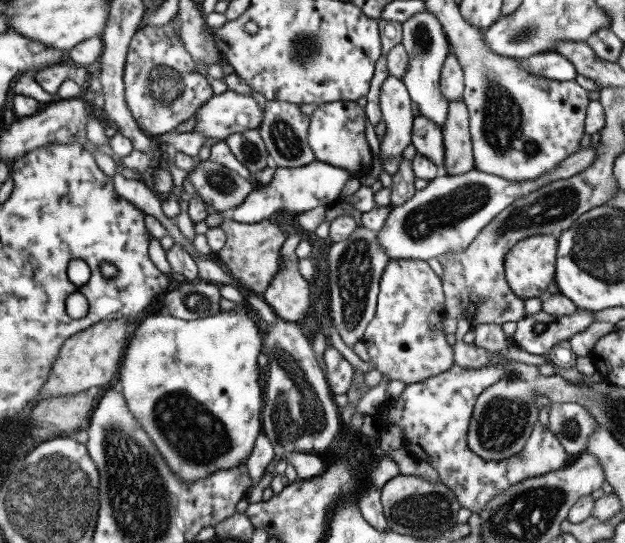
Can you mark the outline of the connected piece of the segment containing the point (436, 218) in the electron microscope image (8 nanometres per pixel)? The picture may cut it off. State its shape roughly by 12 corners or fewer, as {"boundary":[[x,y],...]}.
{"boundary":[[565,157],[532,181],[442,172],[375,233],[390,260],[462,251],[490,219],[593,162]]}

